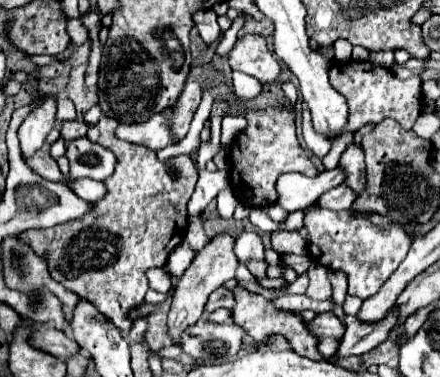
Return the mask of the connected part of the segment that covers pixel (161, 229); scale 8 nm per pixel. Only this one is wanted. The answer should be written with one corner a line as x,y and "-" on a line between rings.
102,117
88,133
90,141
108,147
118,157
114,175
104,181
108,193
94,203
94,213
50,229
28,229
18,233
16,239
36,255
46,251
54,281
80,297
90,297
106,319
128,331
132,327
130,313
144,301
148,291
146,269
160,267
168,257
168,245
176,247
182,241
186,203
194,193
198,171
192,155
160,161
156,151
146,145
118,139
118,125
112,117

